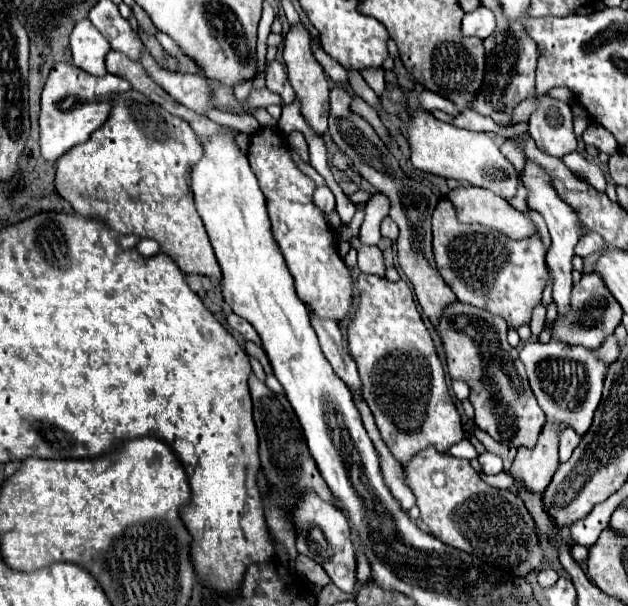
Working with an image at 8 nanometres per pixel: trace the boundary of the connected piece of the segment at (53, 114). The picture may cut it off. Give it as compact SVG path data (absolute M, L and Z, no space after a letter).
M59 62L53 66L43 94L41 94L41 116L39 116L39 132L41 132L41 156L47 164L57 162L69 148L87 142L89 136L107 120L107 112L111 108L111 98L119 92L127 92L131 86L113 74L105 74L103 78L91 76L69 62Z

